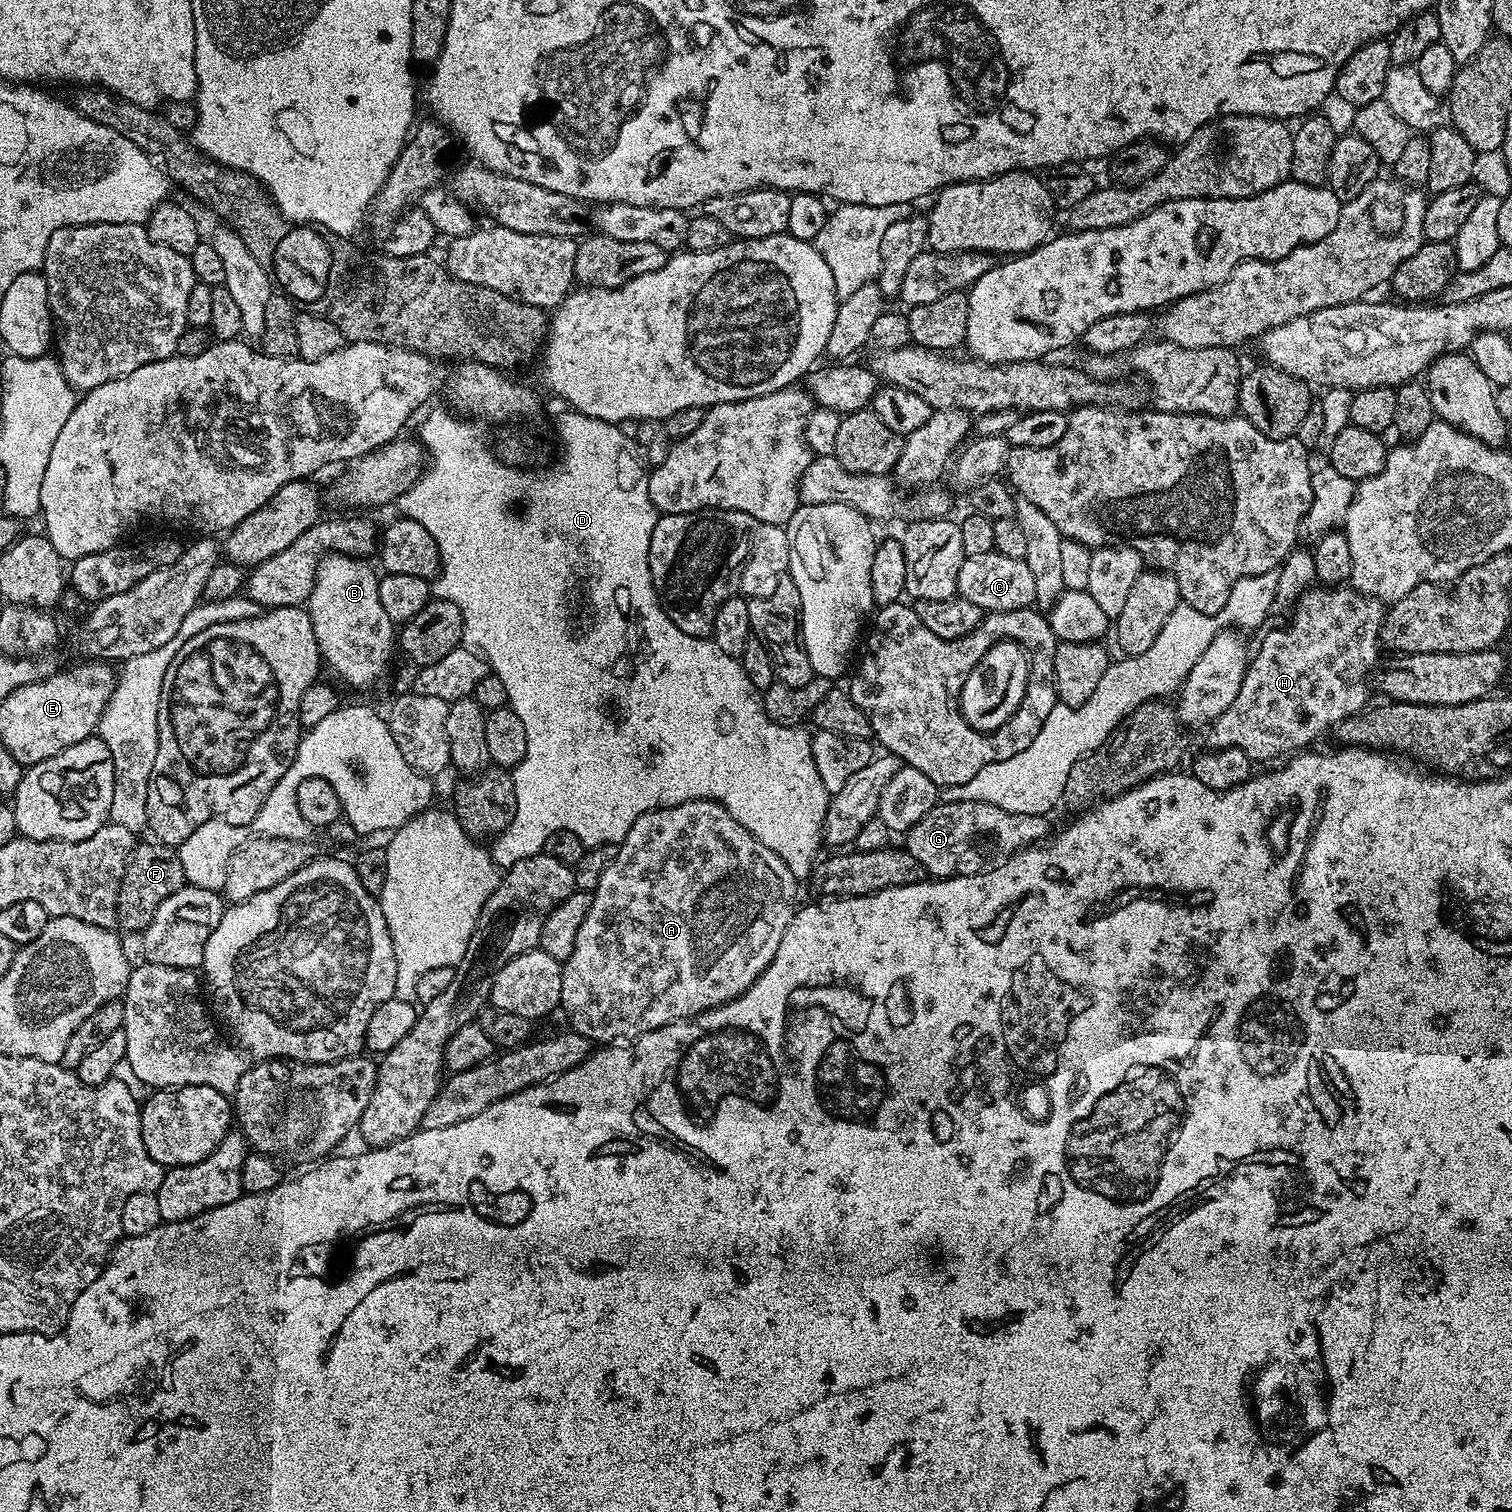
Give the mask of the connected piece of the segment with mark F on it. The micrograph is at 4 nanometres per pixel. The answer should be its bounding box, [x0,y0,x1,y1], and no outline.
[116,843,186,934]

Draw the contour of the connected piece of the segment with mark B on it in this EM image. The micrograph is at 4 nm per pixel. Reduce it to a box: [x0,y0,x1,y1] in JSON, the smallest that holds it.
[306,552,398,688]

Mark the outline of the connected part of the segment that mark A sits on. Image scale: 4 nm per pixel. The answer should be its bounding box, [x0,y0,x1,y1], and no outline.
[560,800,798,1046]

